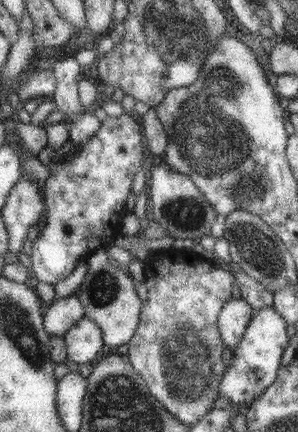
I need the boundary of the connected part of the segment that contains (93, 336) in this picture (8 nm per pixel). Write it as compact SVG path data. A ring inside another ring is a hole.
M88 315L65 337L70 359L78 364L96 364L107 345L102 327Z

